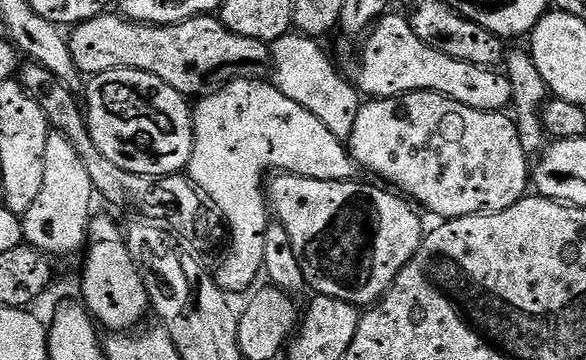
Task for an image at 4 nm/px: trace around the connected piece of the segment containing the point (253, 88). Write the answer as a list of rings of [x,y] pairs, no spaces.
[[[233,79],[223,87],[205,94],[195,104],[192,112],[192,160],[188,163],[186,174],[196,188],[206,197],[216,202],[221,215],[224,216],[227,234],[232,239],[232,255],[224,259],[220,272],[214,278],[226,293],[244,291],[256,278],[261,278],[266,253],[266,229],[270,222],[270,208],[266,198],[266,178],[264,171],[271,173],[287,173],[301,175],[307,179],[318,181],[352,181],[357,178],[358,168],[345,144],[314,113],[302,109],[298,101],[290,101],[286,93],[282,93],[275,82],[264,83],[259,79]]]

